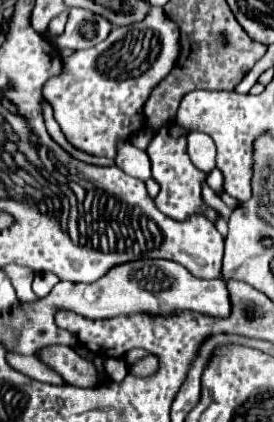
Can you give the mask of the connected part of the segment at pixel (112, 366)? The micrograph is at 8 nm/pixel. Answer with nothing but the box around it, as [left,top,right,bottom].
[104,357,128,383]

